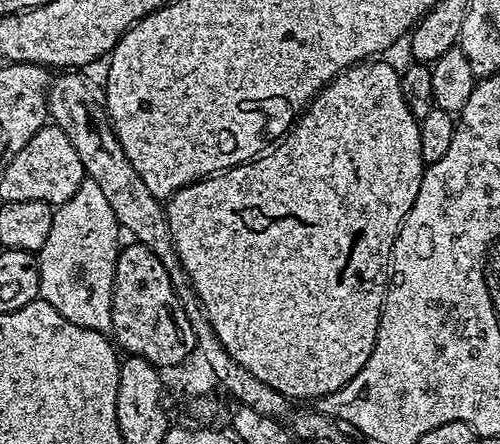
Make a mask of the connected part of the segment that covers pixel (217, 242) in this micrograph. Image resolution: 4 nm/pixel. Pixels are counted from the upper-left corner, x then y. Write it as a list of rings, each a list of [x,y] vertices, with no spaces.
[[[383,58],[354,64],[340,76],[334,76],[311,99],[278,146],[248,163],[228,168],[225,172],[177,190],[165,204],[173,246],[181,258],[181,266],[185,266],[185,274],[189,274],[193,282],[193,290],[197,290],[205,306],[205,314],[209,314],[213,330],[217,330],[217,338],[221,338],[225,350],[229,350],[231,357],[241,362],[249,374],[261,378],[265,386],[273,386],[273,390],[295,402],[311,402],[341,390],[362,370],[365,362],[369,362],[369,354],[373,354],[379,319],[383,313],[383,299],[387,297],[391,251],[395,249],[399,228],[413,206],[413,198],[417,198],[417,190],[421,190],[425,167],[421,158],[419,121],[409,114],[409,106],[405,106],[405,98],[401,98],[399,73],[398,67],[386,64]]]

